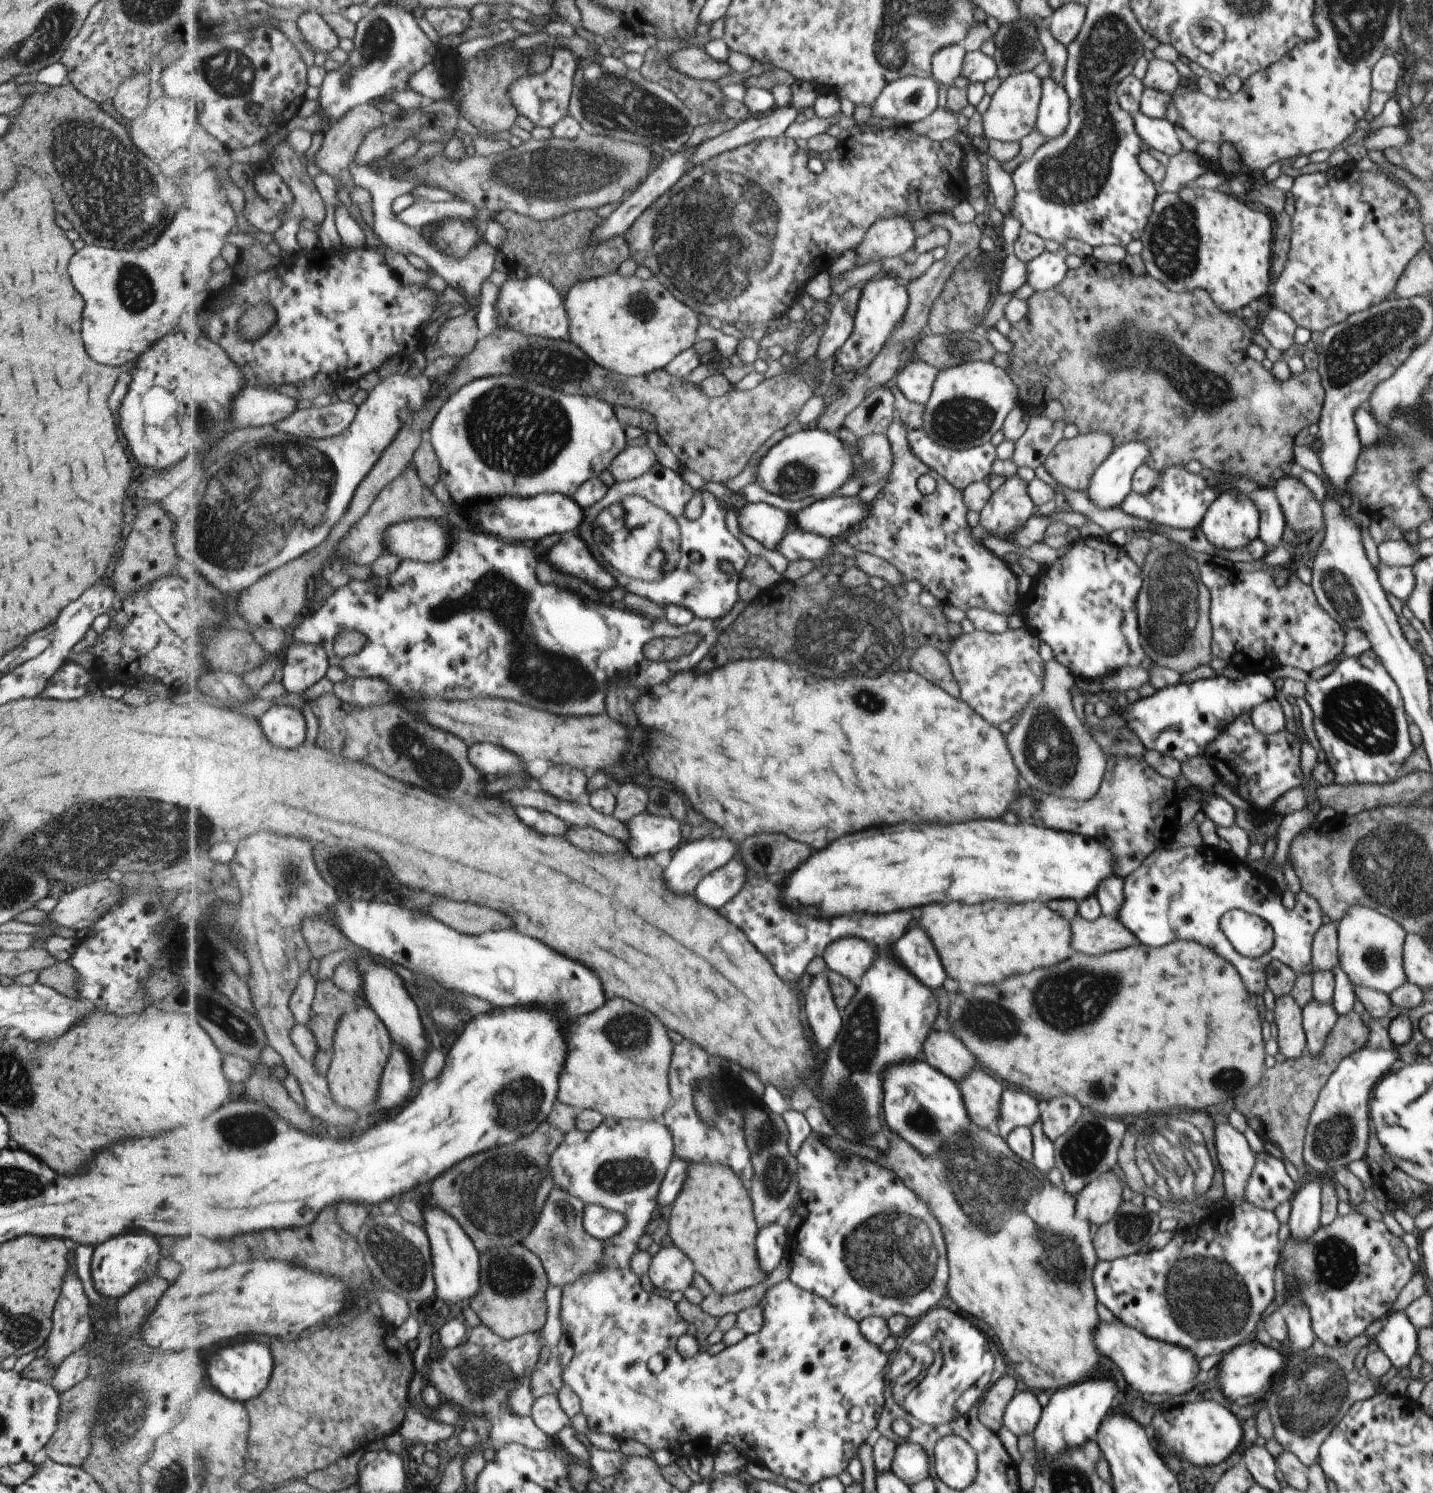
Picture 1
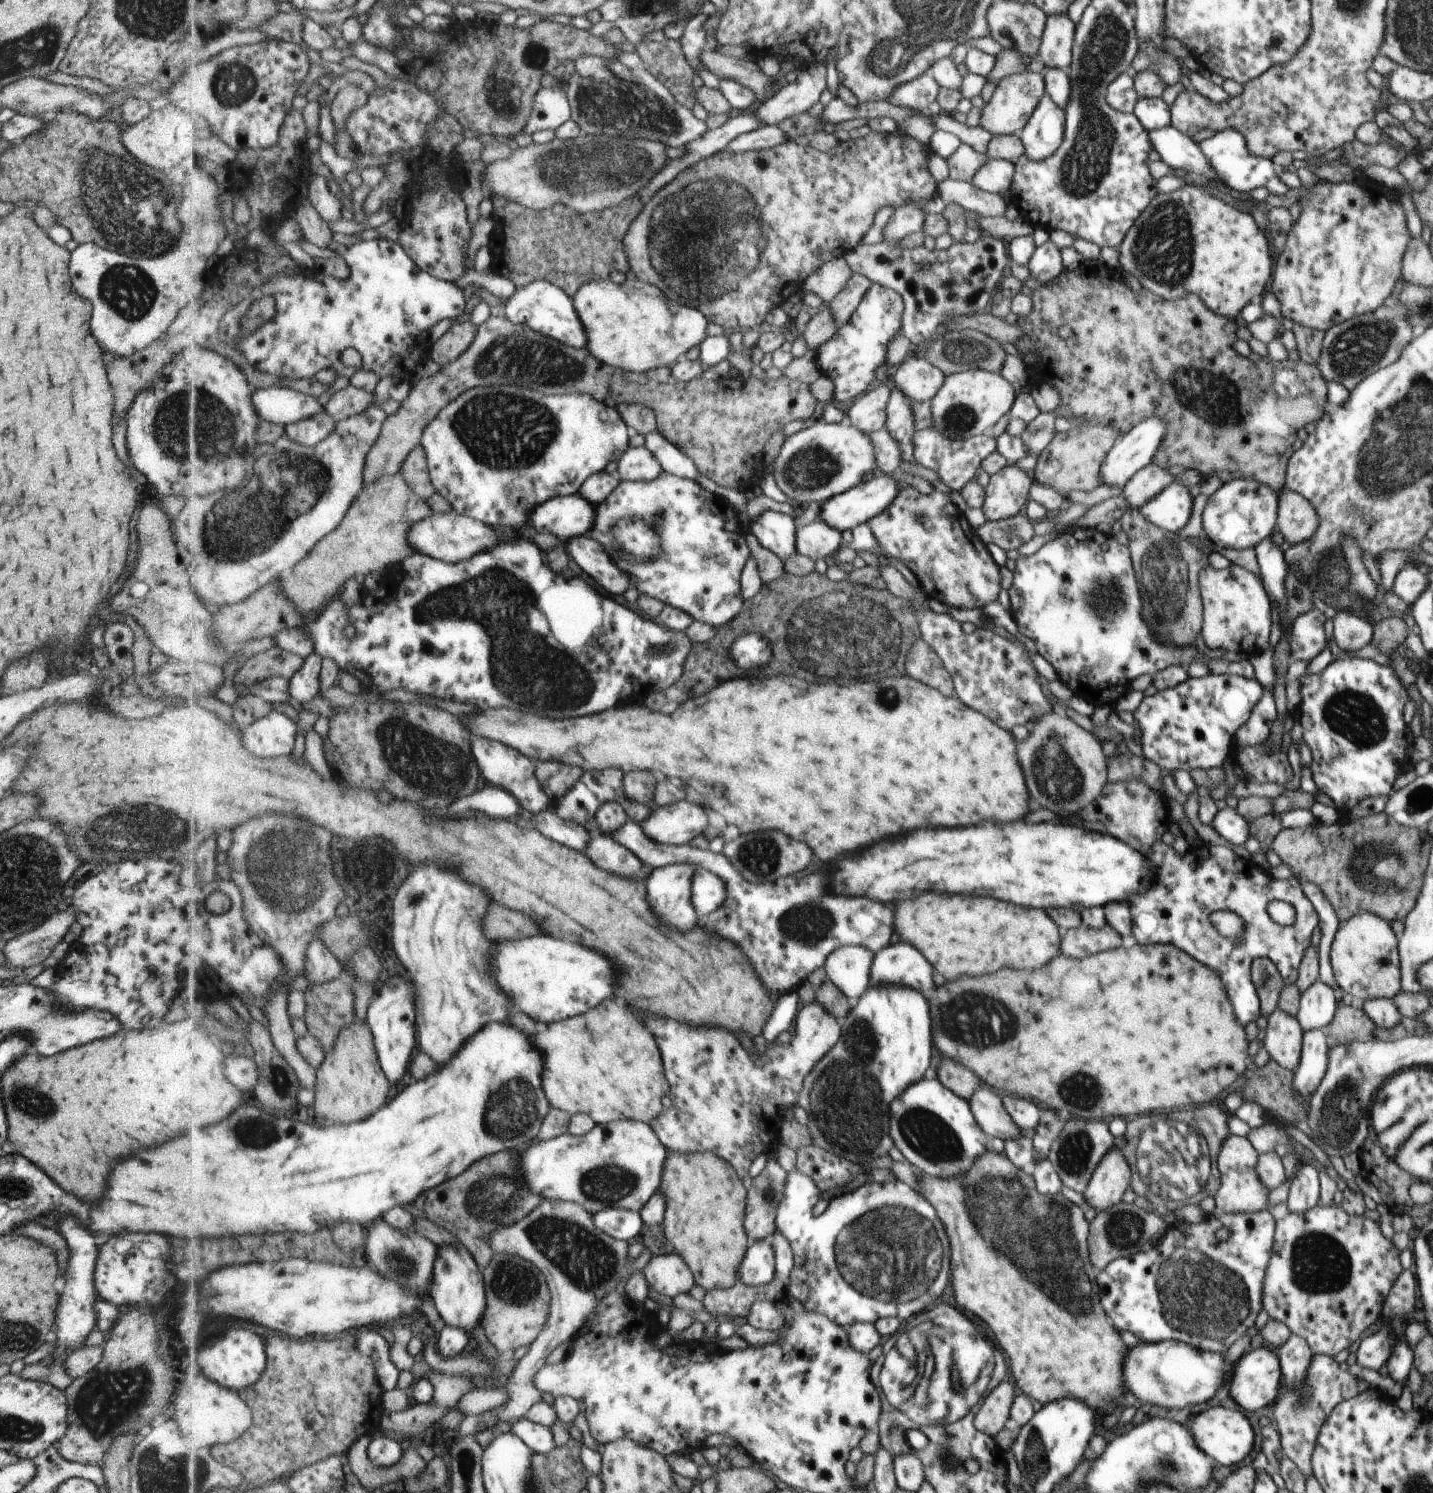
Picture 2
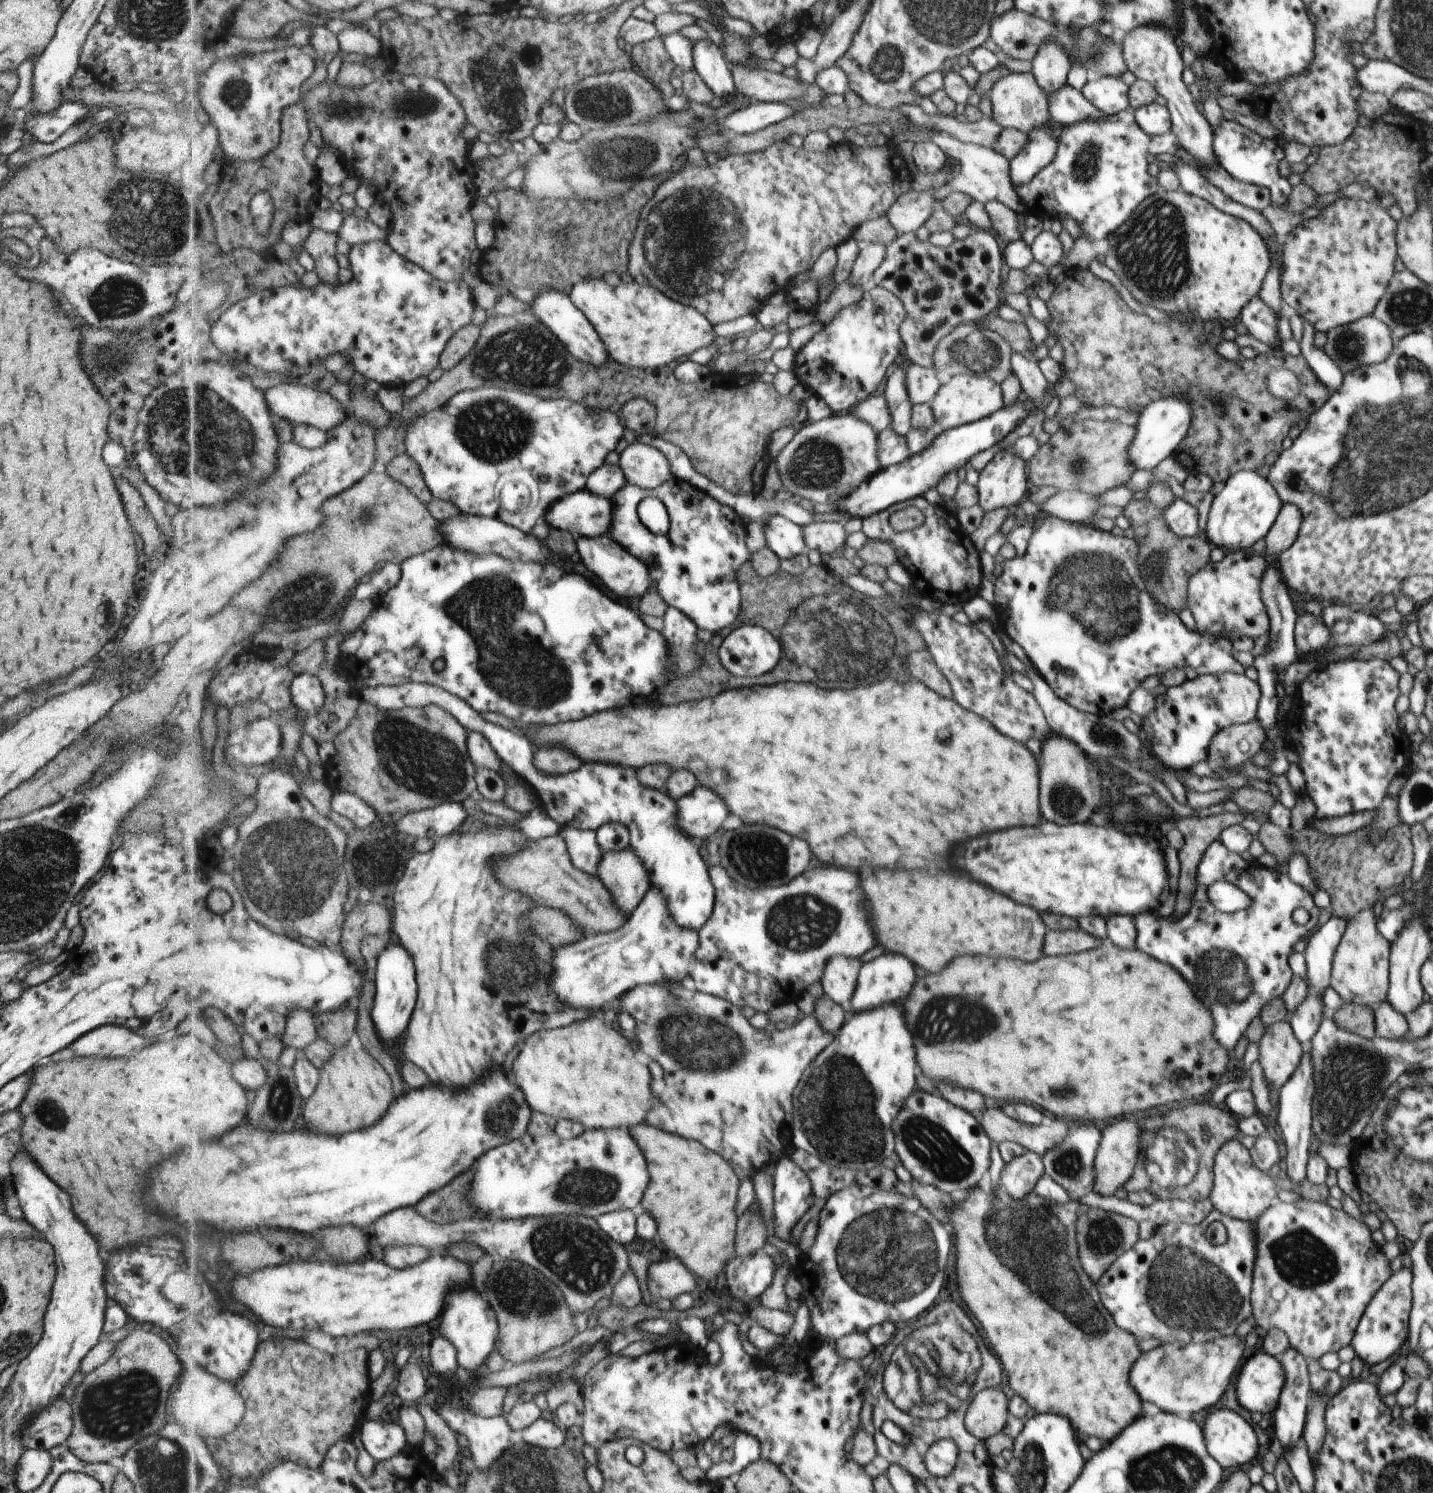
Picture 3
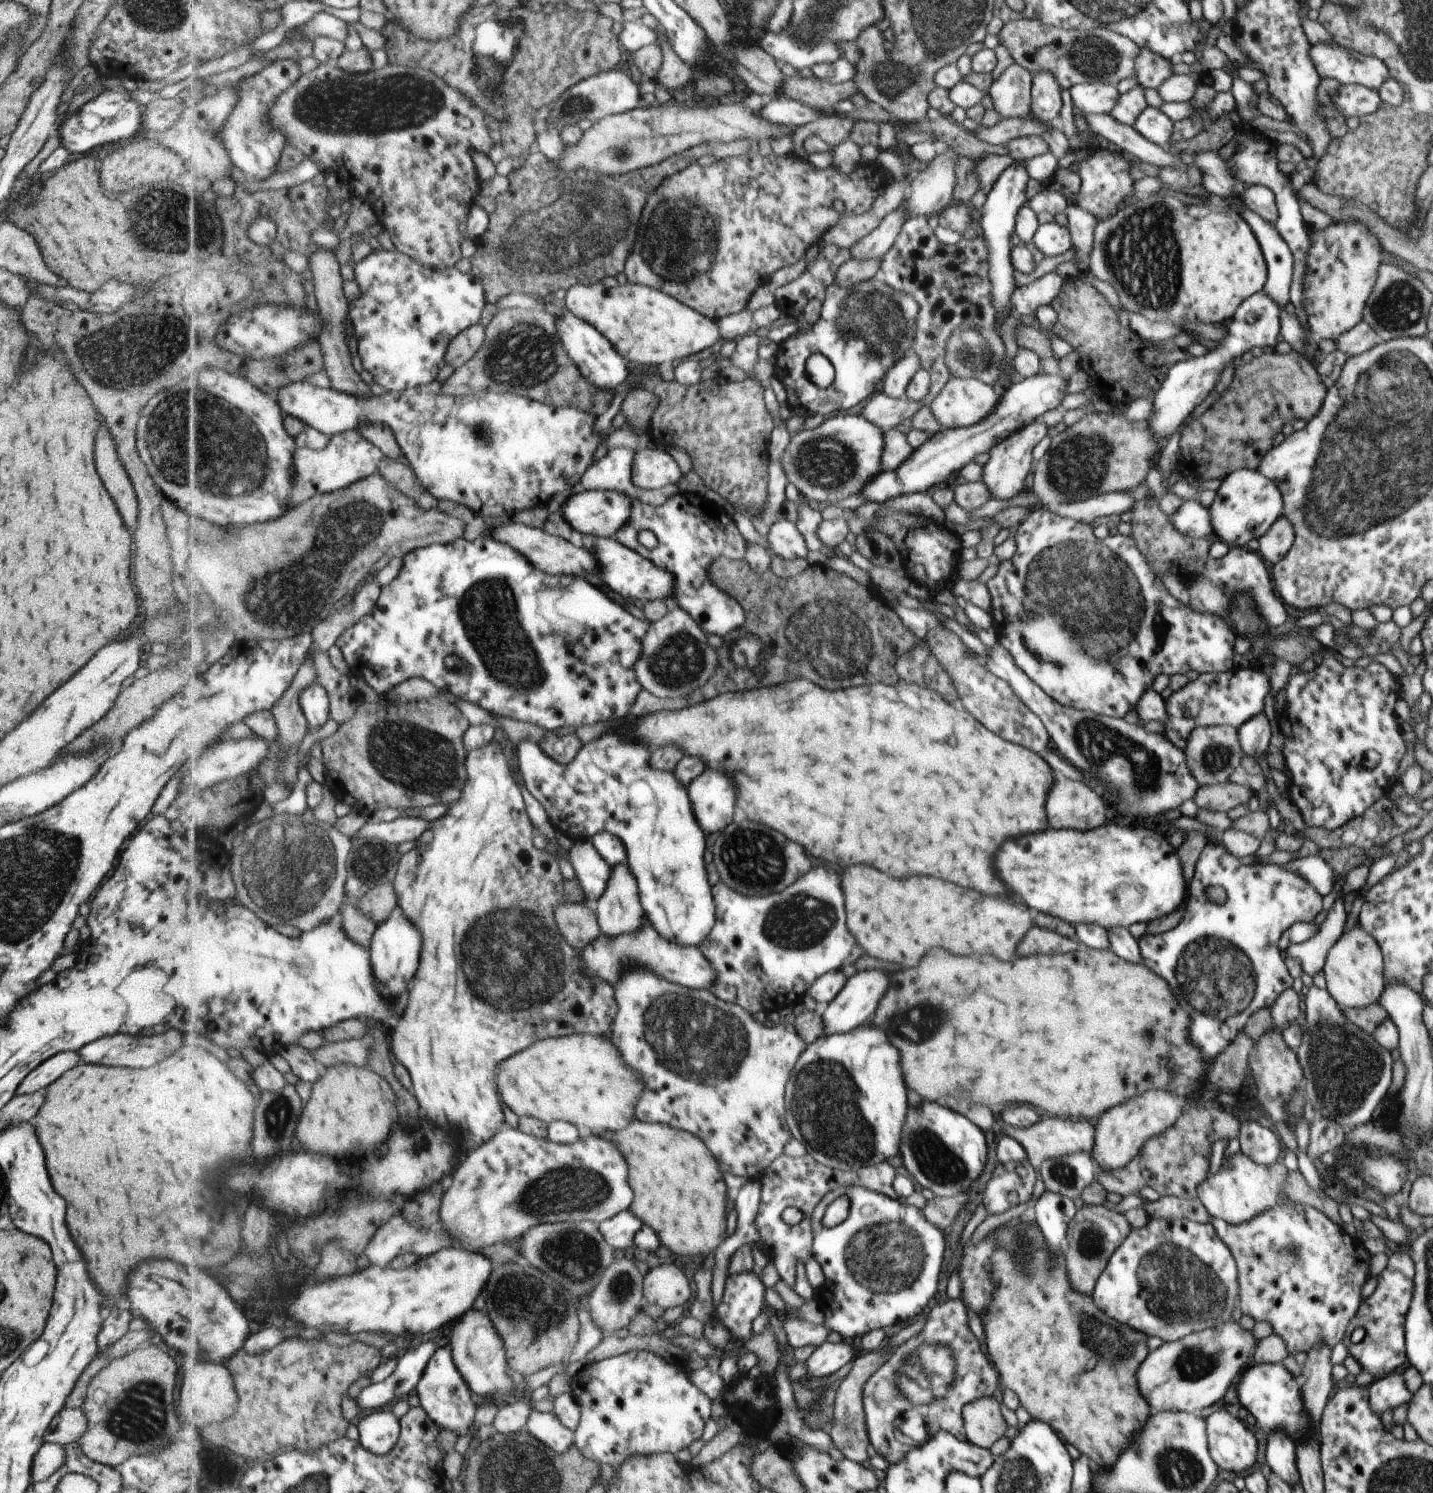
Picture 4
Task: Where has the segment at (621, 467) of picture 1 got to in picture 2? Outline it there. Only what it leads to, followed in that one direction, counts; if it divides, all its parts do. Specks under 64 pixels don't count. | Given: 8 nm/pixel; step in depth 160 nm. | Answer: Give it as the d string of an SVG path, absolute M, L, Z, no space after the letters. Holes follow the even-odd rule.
M646 444L630 448L618 462L618 470L624 481L655 481L665 471L660 459Z

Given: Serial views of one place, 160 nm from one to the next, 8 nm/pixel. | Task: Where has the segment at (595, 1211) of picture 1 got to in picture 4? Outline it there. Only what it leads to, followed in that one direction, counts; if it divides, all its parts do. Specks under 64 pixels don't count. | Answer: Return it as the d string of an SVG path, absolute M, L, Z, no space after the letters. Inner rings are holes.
M629 1210L600 1226L604 1237L616 1250L626 1250L635 1245L638 1233L645 1223Z

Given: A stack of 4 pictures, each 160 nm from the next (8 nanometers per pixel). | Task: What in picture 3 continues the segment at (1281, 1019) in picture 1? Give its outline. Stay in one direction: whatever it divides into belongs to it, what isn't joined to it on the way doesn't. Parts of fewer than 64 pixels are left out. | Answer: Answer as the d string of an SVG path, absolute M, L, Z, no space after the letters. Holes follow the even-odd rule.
M1289 1019L1266 1028L1259 1042L1259 1061L1266 1082L1279 1090L1286 1085L1300 1067L1302 1047Z

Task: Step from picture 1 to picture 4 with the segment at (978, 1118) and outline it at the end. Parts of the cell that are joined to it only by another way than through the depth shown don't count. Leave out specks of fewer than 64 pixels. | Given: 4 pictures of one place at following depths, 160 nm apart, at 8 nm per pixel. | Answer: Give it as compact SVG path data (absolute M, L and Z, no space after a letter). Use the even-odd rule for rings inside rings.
M1044 1117L1037 1124L1029 1128L1014 1128L1014 1126L1004 1126L1004 1134L1014 1138L1025 1148L1027 1159L1036 1174L1040 1168L1050 1159L1076 1154L1076 1152L1088 1152L1092 1154L1095 1147L1095 1128L1086 1119L1066 1119L1061 1117Z

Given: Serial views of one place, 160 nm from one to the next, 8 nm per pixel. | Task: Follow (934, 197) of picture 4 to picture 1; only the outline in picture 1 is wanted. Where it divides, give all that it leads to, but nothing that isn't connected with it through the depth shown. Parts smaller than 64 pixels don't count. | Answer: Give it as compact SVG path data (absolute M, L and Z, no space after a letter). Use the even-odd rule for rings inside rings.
M906 217L879 220L871 227L870 231L867 231L867 236L856 248L857 256L862 260L862 265L872 263L877 259L902 257L905 252L908 252L914 246L915 237L911 221Z

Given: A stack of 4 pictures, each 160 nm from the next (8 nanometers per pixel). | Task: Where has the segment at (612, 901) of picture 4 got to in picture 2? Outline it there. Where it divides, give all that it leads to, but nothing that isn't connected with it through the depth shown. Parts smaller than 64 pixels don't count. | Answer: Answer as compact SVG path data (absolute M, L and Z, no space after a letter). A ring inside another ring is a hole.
M598 834L588 844L588 856L608 872L616 872L626 878L646 878L644 862L631 848L620 844L612 835Z

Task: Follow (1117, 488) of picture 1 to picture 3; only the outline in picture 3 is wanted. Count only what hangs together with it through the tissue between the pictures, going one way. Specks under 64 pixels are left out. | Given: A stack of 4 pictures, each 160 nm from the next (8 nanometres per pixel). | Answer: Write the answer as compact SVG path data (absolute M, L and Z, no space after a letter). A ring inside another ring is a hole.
M1166 396L1148 404L1140 412L1138 424L1136 424L1137 438L1132 444L1131 458L1132 464L1136 464L1136 469L1149 470L1157 467L1162 460L1173 455L1179 445L1185 440L1189 432L1192 420L1191 397L1186 396Z

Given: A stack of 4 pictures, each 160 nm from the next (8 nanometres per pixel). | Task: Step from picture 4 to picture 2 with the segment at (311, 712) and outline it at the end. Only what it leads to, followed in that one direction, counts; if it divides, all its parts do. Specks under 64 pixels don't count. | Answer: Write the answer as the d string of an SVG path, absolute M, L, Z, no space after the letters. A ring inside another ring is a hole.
M315 652L305 658L303 667L291 678L291 693L304 705L321 694L323 664L324 658Z

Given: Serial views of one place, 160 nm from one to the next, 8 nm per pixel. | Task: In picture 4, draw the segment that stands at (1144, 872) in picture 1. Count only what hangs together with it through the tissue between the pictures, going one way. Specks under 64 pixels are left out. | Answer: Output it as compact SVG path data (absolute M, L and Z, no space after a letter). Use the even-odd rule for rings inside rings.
M1207 843L1195 867L1191 892L1188 892L1188 905L1184 908L1184 917L1180 920L1180 924L1162 934L1145 934L1141 937L1139 946L1143 964L1152 972L1156 973L1156 976L1166 978L1171 989L1176 990L1175 996L1179 997L1179 1002L1183 1005L1183 1009L1190 1011L1190 1042L1196 1048L1202 1050L1203 1057L1206 1057L1209 1062L1212 1062L1216 1059L1216 1056L1220 1055L1220 1052L1225 1051L1231 1045L1232 1040L1235 1040L1236 1036L1243 1031L1247 1025L1247 1021L1258 1010L1271 1008L1275 1004L1275 1001L1284 993L1284 990L1292 987L1293 978L1290 976L1288 970L1286 970L1286 964L1280 958L1280 952L1282 950L1279 948L1279 941L1282 939L1283 933L1288 931L1288 928L1291 928L1292 924L1295 923L1315 923L1321 919L1323 914L1323 897L1300 874L1296 874L1292 870L1286 870L1284 865L1280 866L1280 864L1263 864L1258 862L1252 864L1252 866L1244 865L1240 859L1228 853L1220 844ZM1214 886L1222 886L1224 888L1224 892L1226 892L1226 902L1224 904L1216 904L1216 902L1212 902L1208 898L1206 892L1208 892L1208 888L1214 888Z

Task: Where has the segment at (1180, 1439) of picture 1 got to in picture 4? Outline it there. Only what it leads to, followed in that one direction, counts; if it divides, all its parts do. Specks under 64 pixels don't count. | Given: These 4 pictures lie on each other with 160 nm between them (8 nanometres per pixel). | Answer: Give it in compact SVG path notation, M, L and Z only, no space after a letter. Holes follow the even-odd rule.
M1226 1410L1208 1416L1207 1424L1210 1454L1215 1464L1234 1473L1252 1469L1258 1456L1254 1434Z

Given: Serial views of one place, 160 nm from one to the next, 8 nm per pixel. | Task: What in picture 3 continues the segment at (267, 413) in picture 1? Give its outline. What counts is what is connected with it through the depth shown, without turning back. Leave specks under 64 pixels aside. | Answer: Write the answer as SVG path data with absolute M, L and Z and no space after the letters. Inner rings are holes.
M286 382L266 391L268 404L271 405L272 413L285 420L290 420L294 424L306 424L311 425L324 432L329 433L336 429L336 426L344 424L348 415L348 410L342 406L342 402L332 396L328 392L321 392L314 390L314 388L308 388L299 383Z

